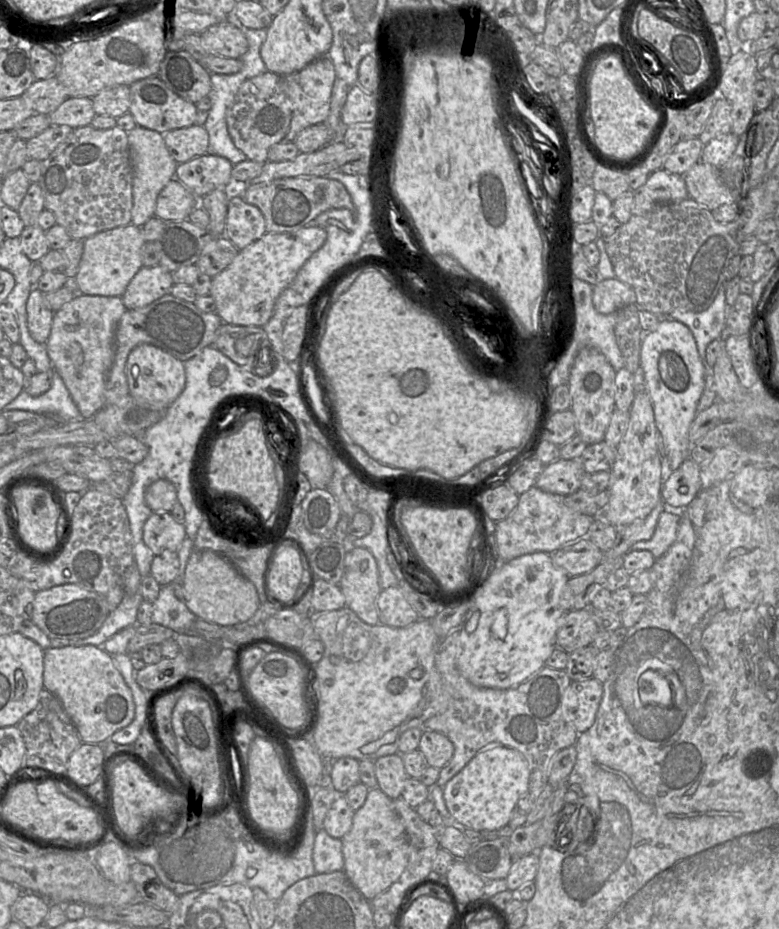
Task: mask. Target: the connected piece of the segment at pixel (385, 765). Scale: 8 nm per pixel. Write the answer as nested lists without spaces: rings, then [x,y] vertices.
[[[403,754],[382,756],[374,761],[375,775],[380,788],[392,800],[401,797],[409,777],[403,763]]]

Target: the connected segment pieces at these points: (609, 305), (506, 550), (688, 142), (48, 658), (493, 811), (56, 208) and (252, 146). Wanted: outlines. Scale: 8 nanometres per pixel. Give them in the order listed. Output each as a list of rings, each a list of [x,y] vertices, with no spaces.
[[[615,277],[593,285],[592,303],[598,313],[607,315],[636,305],[636,297],[629,285]]]
[[[536,486],[519,495],[519,502],[515,510],[504,520],[496,522],[496,541],[499,555],[503,562],[508,562],[522,555],[535,552],[554,553],[569,541],[585,537],[595,517],[578,513],[564,503],[564,497],[542,491]]]
[[[699,137],[680,140],[666,158],[663,168],[669,172],[684,175],[701,160],[704,144]]]
[[[103,645],[59,647],[44,650],[43,686],[58,697],[83,743],[100,744],[135,717],[130,688]]]
[[[490,743],[443,786],[443,797],[459,827],[498,830],[508,825],[518,800],[529,791],[529,778],[528,763],[519,751]]]
[[[90,125],[72,129],[68,137],[41,162],[37,184],[42,190],[44,208],[54,214],[56,224],[65,228],[74,240],[85,240],[99,232],[130,224],[132,186],[127,132],[117,126],[105,130]]]
[[[322,56],[301,71],[279,75],[270,71],[245,80],[239,87],[227,108],[226,123],[228,133],[236,146],[248,160],[266,163],[268,151],[275,144],[293,142],[305,128],[323,124],[329,114],[332,88],[336,79],[334,64],[328,56]]]

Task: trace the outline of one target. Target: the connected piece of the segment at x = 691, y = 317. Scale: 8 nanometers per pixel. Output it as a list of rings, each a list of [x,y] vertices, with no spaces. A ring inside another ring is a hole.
[[[721,288],[715,297],[713,303],[710,305],[710,307],[700,313],[694,313],[687,310],[674,310],[669,314],[669,317],[681,322],[685,326],[687,326],[690,331],[692,332],[694,339],[696,341],[697,350],[700,356],[700,359],[703,363],[707,363],[706,361],[706,348],[709,343],[711,343],[713,340],[721,338],[723,340],[727,339],[726,335],[726,319],[727,315],[730,312],[730,307],[727,304],[726,297],[725,297],[725,288]]]

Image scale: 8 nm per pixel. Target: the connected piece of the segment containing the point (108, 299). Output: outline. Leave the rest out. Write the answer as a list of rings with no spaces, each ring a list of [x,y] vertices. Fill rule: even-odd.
[[[75,293],[71,301],[54,312],[45,343],[47,354],[82,418],[92,418],[105,405],[105,381],[113,361],[114,333],[126,310],[119,296]]]

